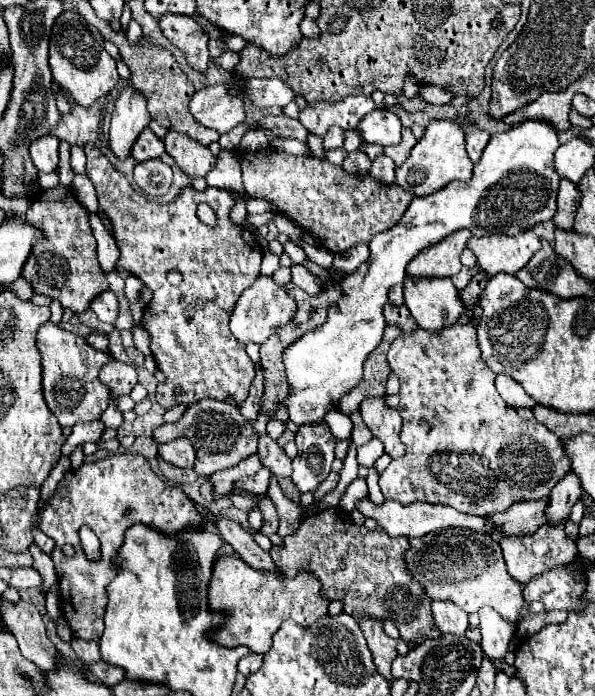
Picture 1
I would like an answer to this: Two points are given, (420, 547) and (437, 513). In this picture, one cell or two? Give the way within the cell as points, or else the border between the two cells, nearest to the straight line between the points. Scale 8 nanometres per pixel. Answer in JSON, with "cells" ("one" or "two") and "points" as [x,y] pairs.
{"cells":"two","points":[[410,539],[423,537],[444,529],[468,528],[469,530],[475,530],[475,532],[490,534],[498,541]]}

